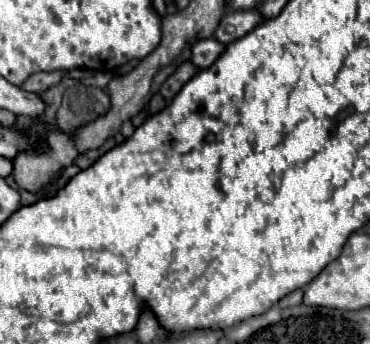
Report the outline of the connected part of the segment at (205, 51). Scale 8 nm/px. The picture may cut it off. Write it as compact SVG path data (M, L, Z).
M207 38L207 40L199 40L197 44L193 44L191 48L191 62L197 64L199 70L203 68L209 68L217 58L219 54L225 50L225 46L215 40L215 38Z

